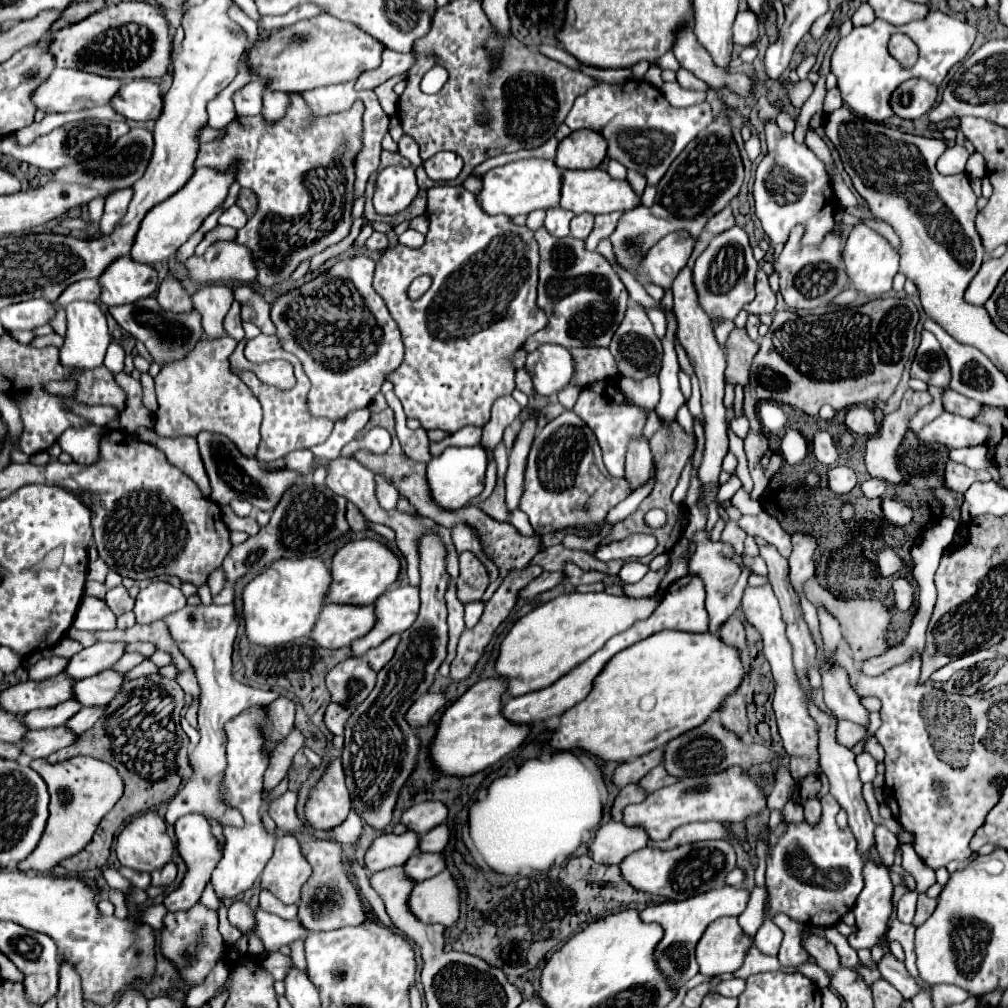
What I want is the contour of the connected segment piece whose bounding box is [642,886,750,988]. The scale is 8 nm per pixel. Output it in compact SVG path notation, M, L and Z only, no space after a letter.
M724 886L718 890L710 890L706 894L698 894L694 898L682 900L682 902L662 902L656 906L648 906L642 910L644 922L658 922L664 928L664 938L660 940L656 948L656 958L660 968L670 976L674 986L684 988L686 982L698 974L698 962L696 962L696 944L706 932L706 926L714 922L720 916L740 916L748 904L750 892L744 888Z

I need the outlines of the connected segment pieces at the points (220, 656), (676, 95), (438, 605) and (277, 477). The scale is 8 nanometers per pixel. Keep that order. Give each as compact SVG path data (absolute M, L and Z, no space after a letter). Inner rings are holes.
M234 604L226 606L184 606L182 610L170 614L166 618L166 624L170 628L172 638L178 642L182 654L190 660L190 664L196 670L196 678L200 684L200 712L198 712L198 730L202 734L200 744L190 752L188 762L192 768L192 774L184 788L170 800L166 822L168 826L174 826L174 822L180 816L186 814L202 814L208 820L216 820L222 828L224 826L242 826L244 818L240 810L234 810L234 806L226 806L224 794L222 794L222 774L226 770L226 732L224 724L234 718L236 714L242 714L246 708L256 706L268 706L272 700L278 698L276 692L266 692L258 688L248 688L246 684L234 680L232 676L232 650L234 640L238 634L240 616L236 612Z
M678 82L664 84L664 86L662 86L662 94L664 94L666 100L668 100L672 106L676 106L676 108L696 106L696 104L702 104L702 102L706 100L706 92L686 90L686 88L682 88Z
M426 532L418 538L418 556L420 556L420 614L416 622L402 634L402 642L396 648L394 658L378 672L376 688L370 692L370 696L354 710L354 714L346 722L346 734L344 734L344 748L342 748L342 764L346 774L346 788L350 792L352 808L358 812L358 816L372 826L378 832L384 832L386 826L392 820L394 806L398 802L400 790L406 786L408 778L412 776L416 768L416 756L420 752L420 738L414 728L406 722L406 710L414 704L416 698L424 696L428 688L434 682L434 674L440 668L440 664L446 658L446 644L448 644L448 626L446 626L446 586L452 580L452 576L446 570L446 544L436 532Z
M200 432L198 434L198 446L200 446L200 456L202 456L202 462L206 466L206 472L208 472L208 478L210 478L210 484L212 484L212 494L210 498L214 502L218 502L220 506L222 504L228 504L230 500L234 498L240 498L240 500L248 500L254 508L258 510L266 510L266 512L272 512L274 506L278 504L280 496L298 480L302 480L300 474L292 472L290 468L282 468L282 470L274 470L274 472L266 472L258 458L248 458L244 456L236 444L232 444L230 438L222 436L222 434L216 434L216 432Z

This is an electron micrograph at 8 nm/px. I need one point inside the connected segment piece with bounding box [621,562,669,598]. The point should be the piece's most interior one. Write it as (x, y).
(650, 584)

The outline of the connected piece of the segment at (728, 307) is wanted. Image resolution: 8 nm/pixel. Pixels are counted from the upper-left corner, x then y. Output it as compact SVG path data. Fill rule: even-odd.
M732 226L724 234L716 234L706 250L696 258L692 268L694 288L698 292L698 302L702 310L712 318L712 324L718 320L734 320L736 314L748 304L754 294L754 276L758 270L758 262L752 256L752 248L746 232L740 226ZM712 264L712 276L710 276Z

